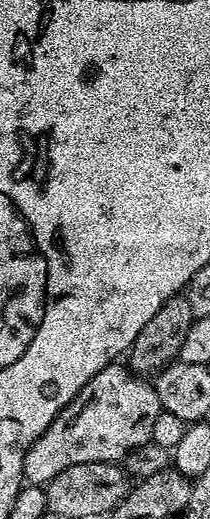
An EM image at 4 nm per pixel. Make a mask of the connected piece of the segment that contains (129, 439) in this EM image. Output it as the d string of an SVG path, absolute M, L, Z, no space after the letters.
M122 364L105 366L63 410L49 428L35 440L24 456L23 479L30 484L47 484L74 464L121 463L126 455L146 445L152 424L162 413L162 401L145 377Z

